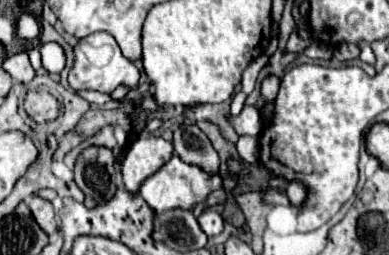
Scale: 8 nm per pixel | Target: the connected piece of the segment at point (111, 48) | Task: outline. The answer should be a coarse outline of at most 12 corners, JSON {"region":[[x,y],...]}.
{"region":[[110,33],[72,47],[74,91],[138,85],[136,65]]}

